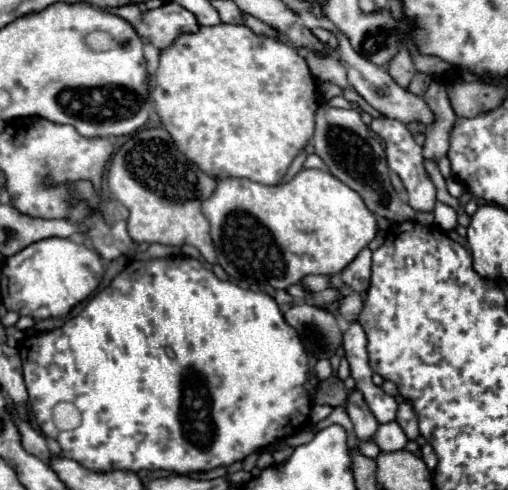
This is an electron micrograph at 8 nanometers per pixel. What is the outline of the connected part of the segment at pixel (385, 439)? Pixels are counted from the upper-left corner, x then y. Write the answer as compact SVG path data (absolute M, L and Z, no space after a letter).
M392 422L392 424L380 424L372 442L376 442L382 452L396 452L406 448L408 438L402 432L402 428L396 422Z

